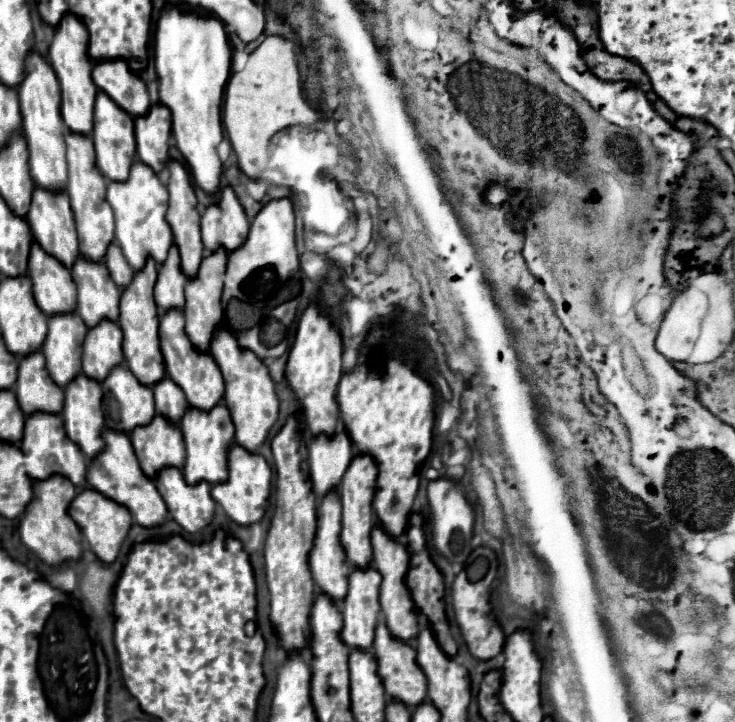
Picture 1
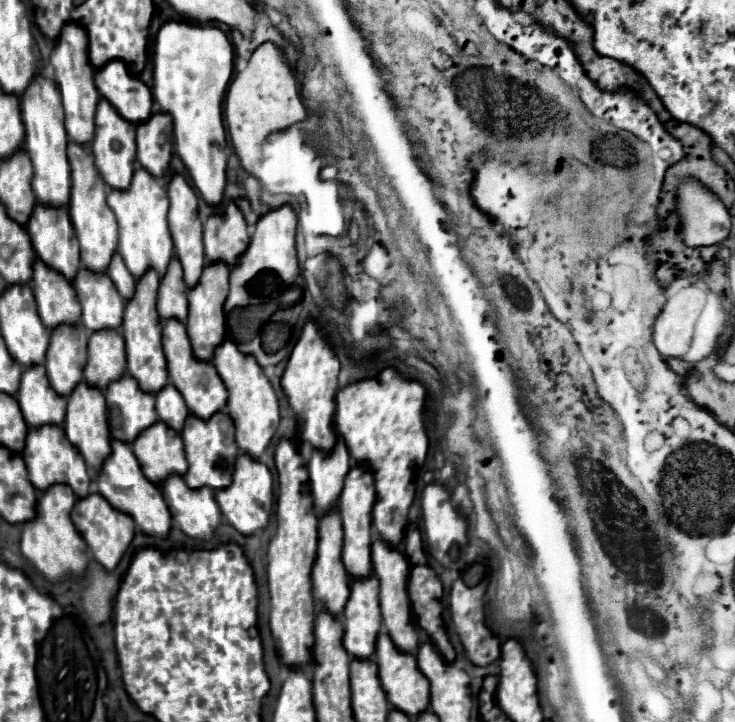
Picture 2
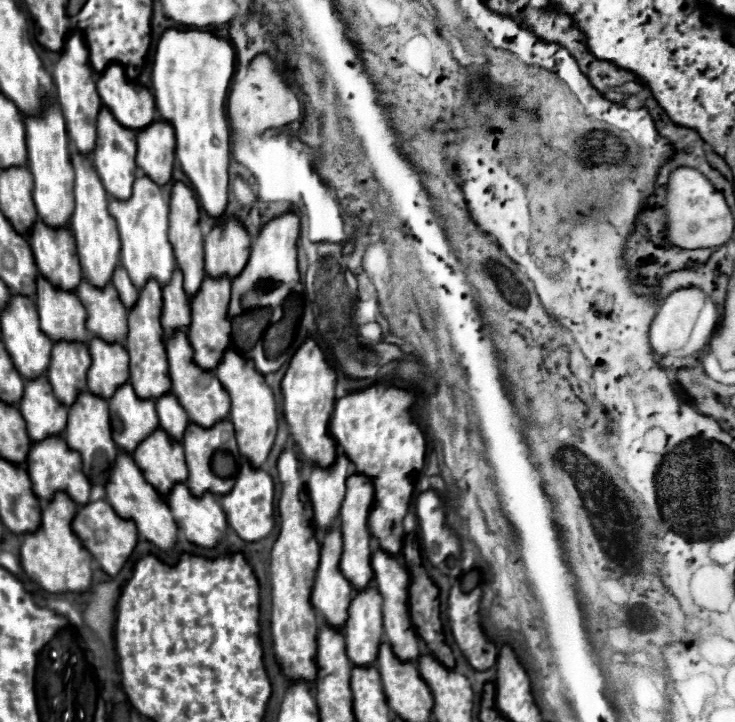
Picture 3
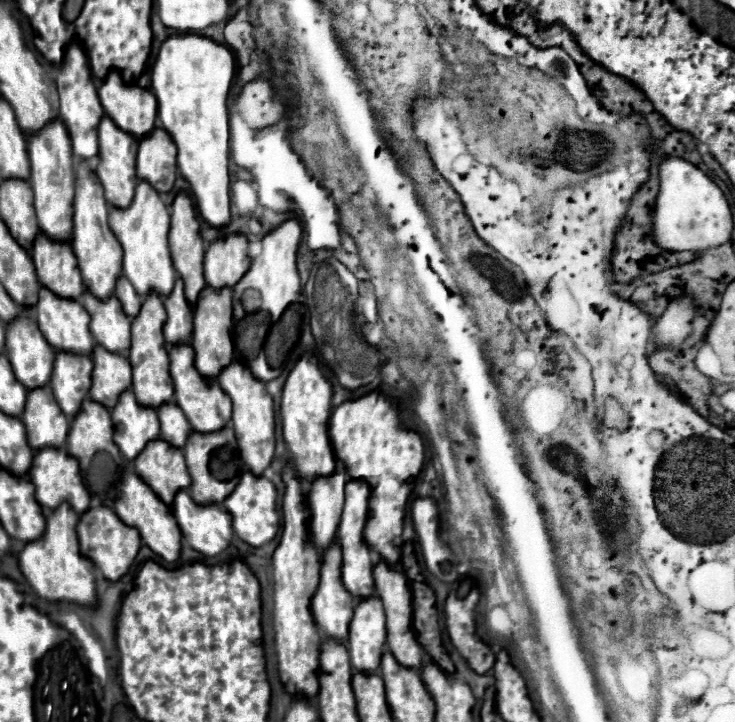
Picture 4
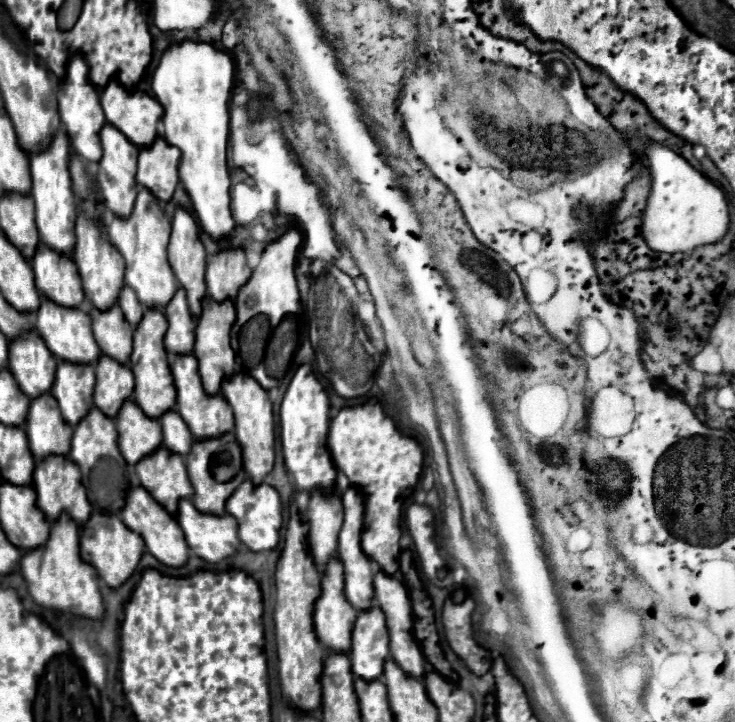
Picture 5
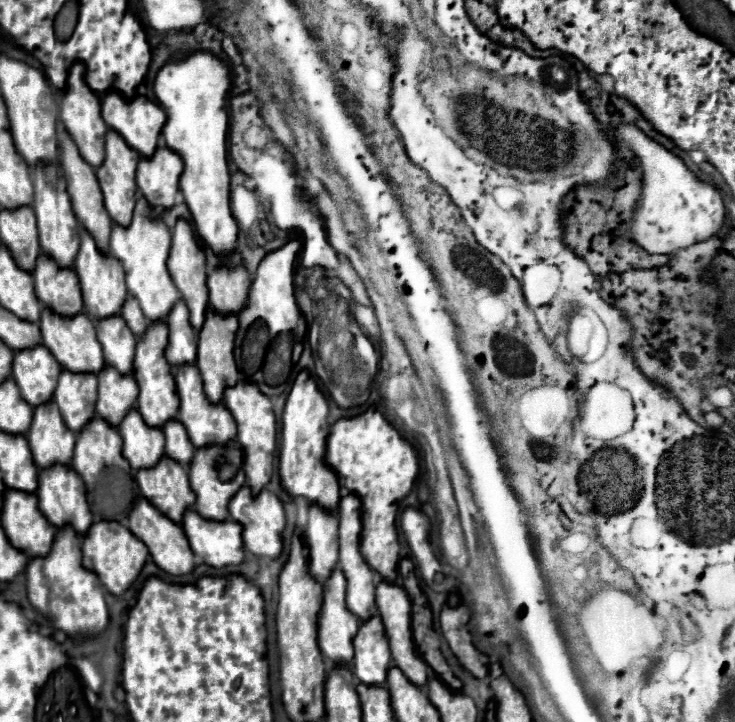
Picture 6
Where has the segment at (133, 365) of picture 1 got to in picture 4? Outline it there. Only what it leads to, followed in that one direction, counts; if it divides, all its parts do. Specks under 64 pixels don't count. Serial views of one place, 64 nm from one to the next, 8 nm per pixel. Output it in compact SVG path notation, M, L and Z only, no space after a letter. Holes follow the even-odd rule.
M152 290L144 298L138 316L132 318L132 330L130 330L132 338L130 338L128 362L132 366L132 392L140 404L152 406L152 408L158 408L162 402L170 402L174 396L174 386L168 372L170 362L166 352L166 340L162 332L164 320L166 320L166 310L164 310L162 298L158 296L158 292Z

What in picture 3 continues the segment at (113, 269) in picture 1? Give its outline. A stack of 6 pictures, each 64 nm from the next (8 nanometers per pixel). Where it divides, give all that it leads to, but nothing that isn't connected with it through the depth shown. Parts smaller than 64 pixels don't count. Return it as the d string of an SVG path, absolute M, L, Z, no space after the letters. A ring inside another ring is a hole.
M116 264L114 274L112 274L112 284L114 284L120 300L124 302L124 306L130 310L138 300L138 288L132 284L132 280L122 264Z

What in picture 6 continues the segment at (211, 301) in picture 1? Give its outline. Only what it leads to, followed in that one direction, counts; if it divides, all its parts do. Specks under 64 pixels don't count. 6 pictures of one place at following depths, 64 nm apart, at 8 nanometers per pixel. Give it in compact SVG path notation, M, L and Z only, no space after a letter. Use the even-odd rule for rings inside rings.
M206 308L206 320L198 332L196 366L202 376L204 392L210 402L222 402L224 388L238 382L238 368L234 362L234 334L238 330L238 318L234 314L218 314L214 308Z

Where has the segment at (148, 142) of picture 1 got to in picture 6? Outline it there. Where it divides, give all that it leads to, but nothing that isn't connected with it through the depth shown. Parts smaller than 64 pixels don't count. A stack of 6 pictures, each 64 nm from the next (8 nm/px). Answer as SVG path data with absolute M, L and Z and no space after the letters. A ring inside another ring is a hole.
M156 148L152 160L138 160L136 184L140 192L152 206L170 208L174 206L174 196L178 192L178 180L182 174L182 160L170 148Z

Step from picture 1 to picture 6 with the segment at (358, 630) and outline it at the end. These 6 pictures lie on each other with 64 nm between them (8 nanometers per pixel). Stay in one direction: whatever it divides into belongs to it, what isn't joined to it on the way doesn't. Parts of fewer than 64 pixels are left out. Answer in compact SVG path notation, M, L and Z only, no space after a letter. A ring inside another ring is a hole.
M372 616L372 620L362 620L352 644L354 644L352 658L354 676L368 686L384 684L392 658L388 638L384 636L384 624L380 624L380 616Z

